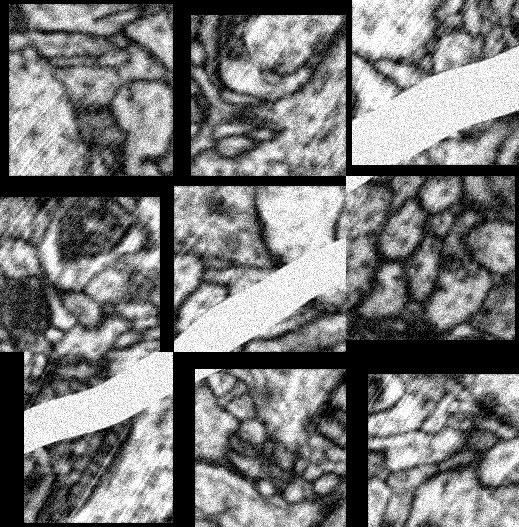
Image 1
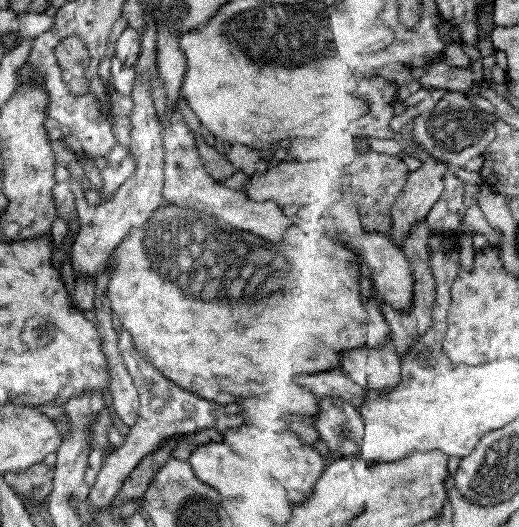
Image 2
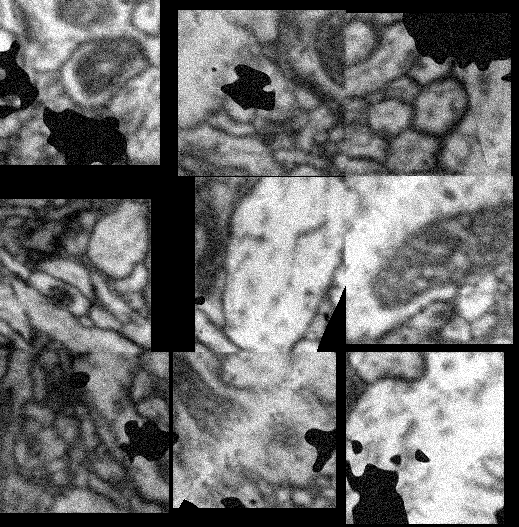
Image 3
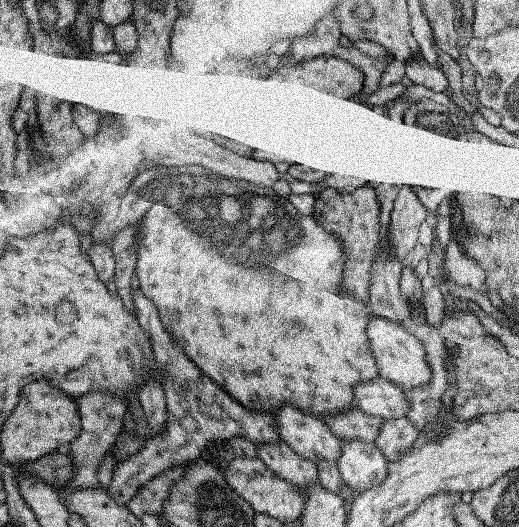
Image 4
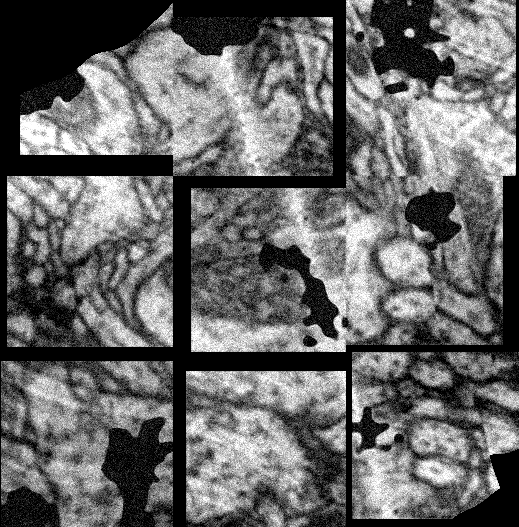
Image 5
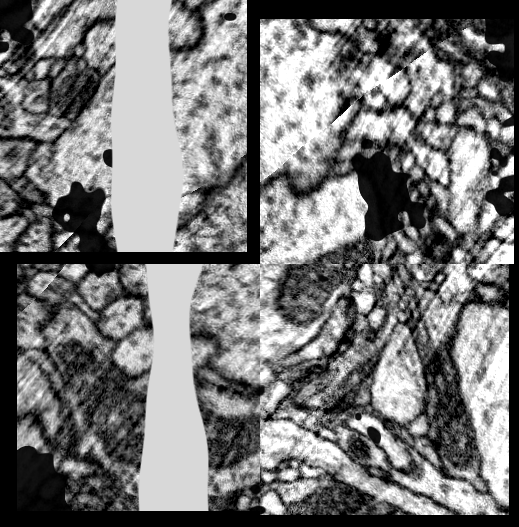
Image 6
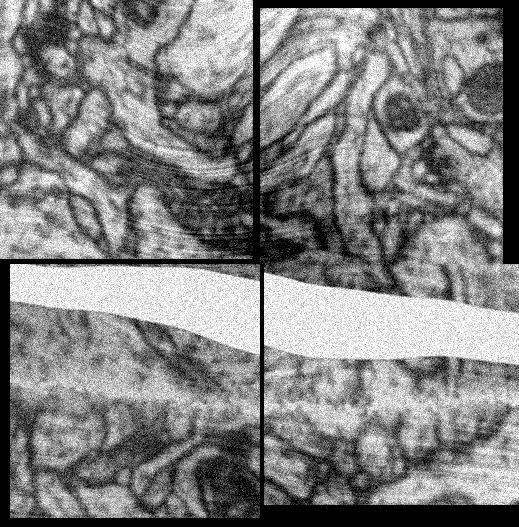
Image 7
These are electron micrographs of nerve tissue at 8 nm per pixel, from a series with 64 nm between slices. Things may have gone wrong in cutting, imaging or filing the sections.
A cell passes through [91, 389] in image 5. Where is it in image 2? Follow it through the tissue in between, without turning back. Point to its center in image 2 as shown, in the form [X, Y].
[85, 290]

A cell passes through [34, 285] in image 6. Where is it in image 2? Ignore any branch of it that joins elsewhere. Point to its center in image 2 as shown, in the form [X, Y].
[340, 425]

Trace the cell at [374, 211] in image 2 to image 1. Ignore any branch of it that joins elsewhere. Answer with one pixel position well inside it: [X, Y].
[405, 483]

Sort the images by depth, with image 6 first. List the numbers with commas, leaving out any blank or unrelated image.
6, 3, 5, 1, 7, 4, 2

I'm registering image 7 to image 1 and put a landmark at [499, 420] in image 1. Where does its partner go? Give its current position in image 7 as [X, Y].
[390, 261]

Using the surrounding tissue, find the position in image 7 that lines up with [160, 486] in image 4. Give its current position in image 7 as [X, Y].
[173, 470]

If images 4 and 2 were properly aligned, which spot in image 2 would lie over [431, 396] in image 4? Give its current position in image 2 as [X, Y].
[421, 337]

